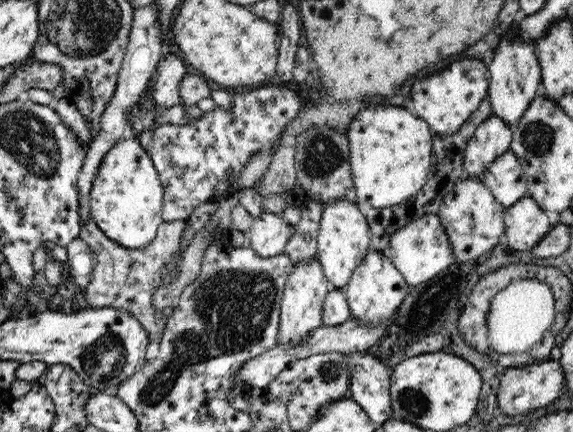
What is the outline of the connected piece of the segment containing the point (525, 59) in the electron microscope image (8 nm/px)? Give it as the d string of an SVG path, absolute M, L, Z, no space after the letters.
M504 38L493 51L490 71L488 98L493 115L512 127L524 115L533 99L541 92L540 62L534 54L534 42L520 42L514 38Z

